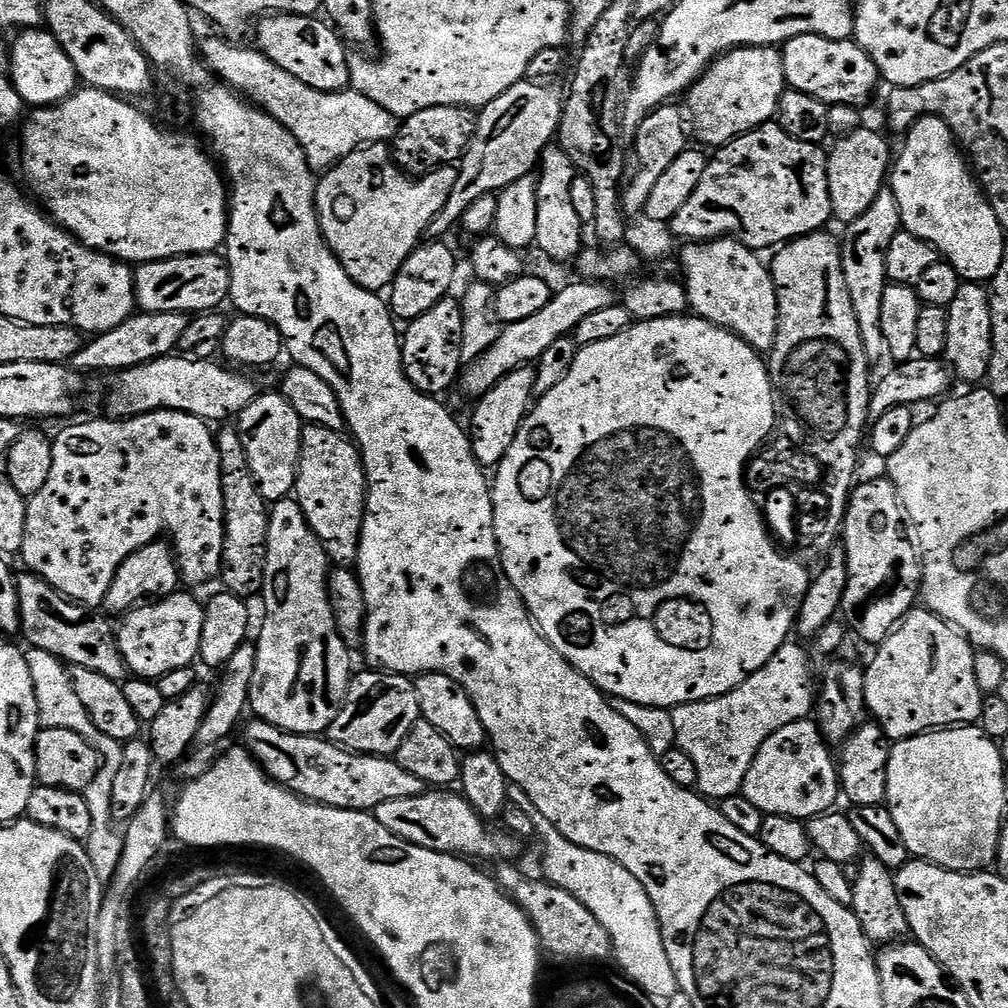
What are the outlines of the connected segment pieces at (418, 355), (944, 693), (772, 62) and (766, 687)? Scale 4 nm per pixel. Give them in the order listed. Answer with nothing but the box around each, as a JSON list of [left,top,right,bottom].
[[402,298,465,398],[864,606,985,741],[686,47,785,146],[671,642,814,802]]

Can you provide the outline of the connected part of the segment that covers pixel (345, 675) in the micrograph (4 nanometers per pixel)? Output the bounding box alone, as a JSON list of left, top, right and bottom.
[248,498,354,736]

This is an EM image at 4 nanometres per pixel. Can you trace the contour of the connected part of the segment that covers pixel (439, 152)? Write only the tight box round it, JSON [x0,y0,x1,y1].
[394,106,477,176]

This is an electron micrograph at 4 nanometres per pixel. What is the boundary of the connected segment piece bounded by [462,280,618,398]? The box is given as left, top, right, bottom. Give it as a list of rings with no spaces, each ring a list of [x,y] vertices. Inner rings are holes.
[[[584,280],[580,284],[568,284],[564,289],[557,291],[552,300],[538,310],[538,314],[533,314],[530,318],[522,318],[522,322],[503,325],[498,342],[490,346],[490,350],[483,352],[479,358],[467,369],[463,377],[462,385],[472,398],[479,398],[486,395],[491,388],[506,374],[514,370],[531,365],[540,359],[542,354],[546,354],[553,342],[558,342],[558,338],[572,336],[576,327],[589,314],[594,314],[598,310],[606,310],[606,306],[614,306],[618,302],[618,296],[611,283],[597,282],[595,280]]]

